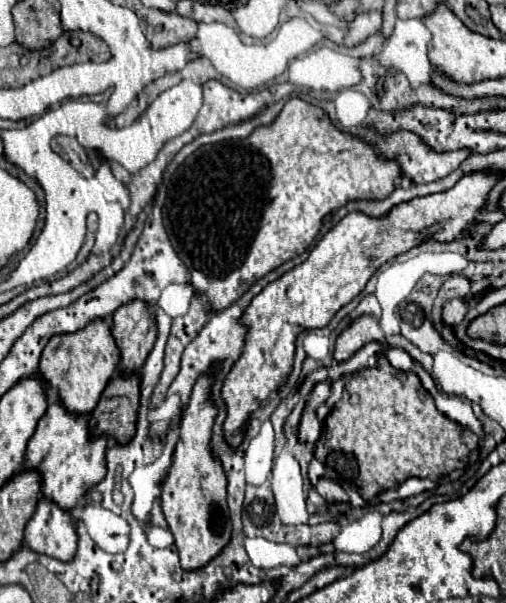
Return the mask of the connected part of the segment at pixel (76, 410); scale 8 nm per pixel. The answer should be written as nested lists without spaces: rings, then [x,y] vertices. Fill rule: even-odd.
[[[91,322],[77,334],[55,336],[41,354],[39,378],[47,388],[53,388],[61,406],[71,414],[91,414],[101,392],[117,372],[117,346],[109,338],[109,322]]]

